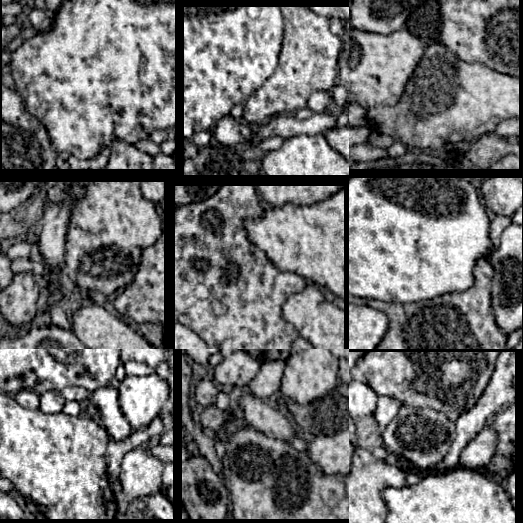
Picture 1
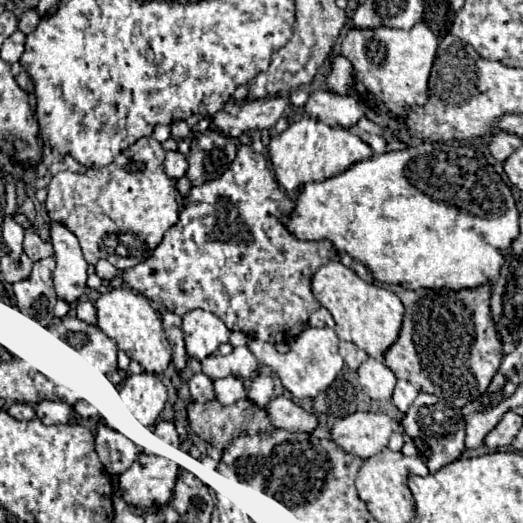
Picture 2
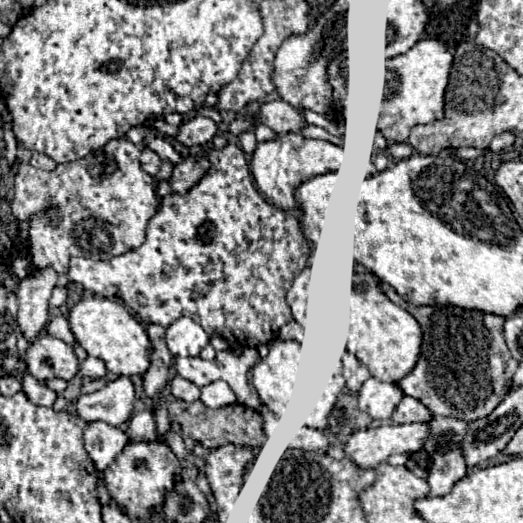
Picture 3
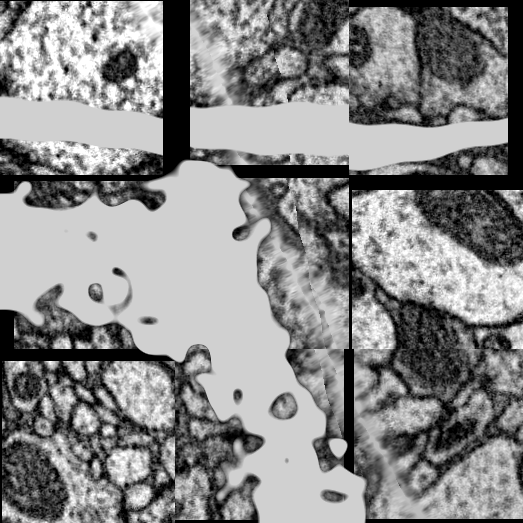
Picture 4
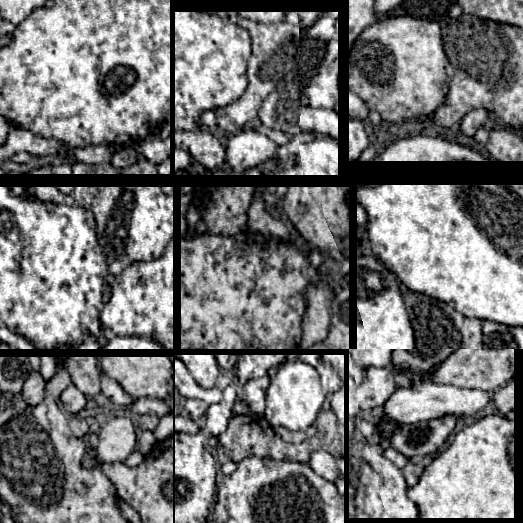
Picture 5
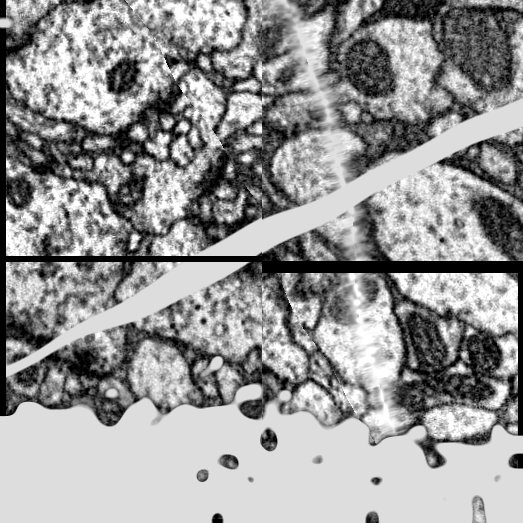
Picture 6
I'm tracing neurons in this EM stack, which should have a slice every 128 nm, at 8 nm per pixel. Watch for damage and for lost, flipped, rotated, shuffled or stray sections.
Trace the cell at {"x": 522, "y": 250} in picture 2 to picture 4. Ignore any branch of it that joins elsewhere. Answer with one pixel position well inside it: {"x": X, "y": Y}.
{"x": 499, "y": 348}

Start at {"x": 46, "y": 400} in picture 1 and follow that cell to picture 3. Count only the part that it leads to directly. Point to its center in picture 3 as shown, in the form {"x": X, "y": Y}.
{"x": 41, "y": 396}

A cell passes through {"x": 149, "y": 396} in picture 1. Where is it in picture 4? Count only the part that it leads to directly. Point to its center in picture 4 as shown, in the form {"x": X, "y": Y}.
{"x": 126, "y": 465}

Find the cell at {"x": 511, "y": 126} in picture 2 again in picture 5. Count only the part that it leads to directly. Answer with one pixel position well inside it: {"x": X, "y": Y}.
{"x": 471, "y": 123}

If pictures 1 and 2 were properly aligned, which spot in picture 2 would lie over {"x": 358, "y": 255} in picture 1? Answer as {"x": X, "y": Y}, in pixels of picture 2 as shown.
{"x": 370, "y": 239}

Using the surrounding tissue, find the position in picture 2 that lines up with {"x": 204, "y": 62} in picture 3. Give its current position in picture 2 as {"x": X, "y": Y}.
{"x": 236, "y": 54}

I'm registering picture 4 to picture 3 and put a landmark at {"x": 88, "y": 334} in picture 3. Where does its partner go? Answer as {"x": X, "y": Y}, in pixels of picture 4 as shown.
{"x": 117, "y": 387}

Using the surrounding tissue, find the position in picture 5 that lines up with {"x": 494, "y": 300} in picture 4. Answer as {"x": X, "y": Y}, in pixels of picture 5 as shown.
{"x": 504, "y": 291}

